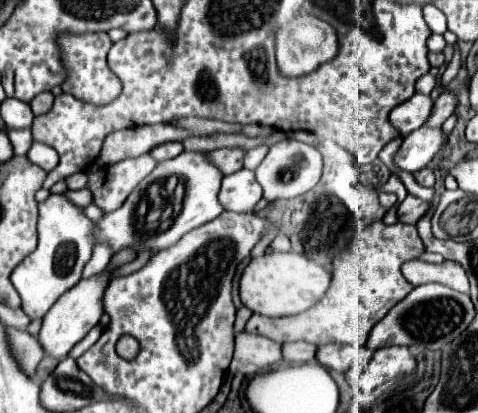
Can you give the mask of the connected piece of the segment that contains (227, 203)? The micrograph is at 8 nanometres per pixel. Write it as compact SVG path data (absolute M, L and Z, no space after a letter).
M238 170L230 176L224 176L222 188L218 192L218 202L228 212L238 214L250 214L254 212L254 206L262 198L262 188L256 182L256 176L252 170Z

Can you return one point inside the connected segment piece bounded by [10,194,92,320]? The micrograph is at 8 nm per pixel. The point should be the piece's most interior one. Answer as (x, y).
(64, 234)

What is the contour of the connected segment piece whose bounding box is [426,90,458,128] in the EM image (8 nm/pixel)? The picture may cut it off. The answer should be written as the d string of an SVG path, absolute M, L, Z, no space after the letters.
M442 90L440 96L436 98L436 102L434 102L432 116L428 118L428 124L426 124L426 126L430 126L430 128L438 128L438 126L442 126L444 120L446 120L448 116L454 114L456 106L458 106L458 98L456 98L456 94L450 92L450 90Z

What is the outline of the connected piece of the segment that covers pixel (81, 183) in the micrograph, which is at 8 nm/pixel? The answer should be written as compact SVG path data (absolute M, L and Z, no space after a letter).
M80 172L80 174L72 174L68 180L68 190L82 190L88 184L88 174Z

